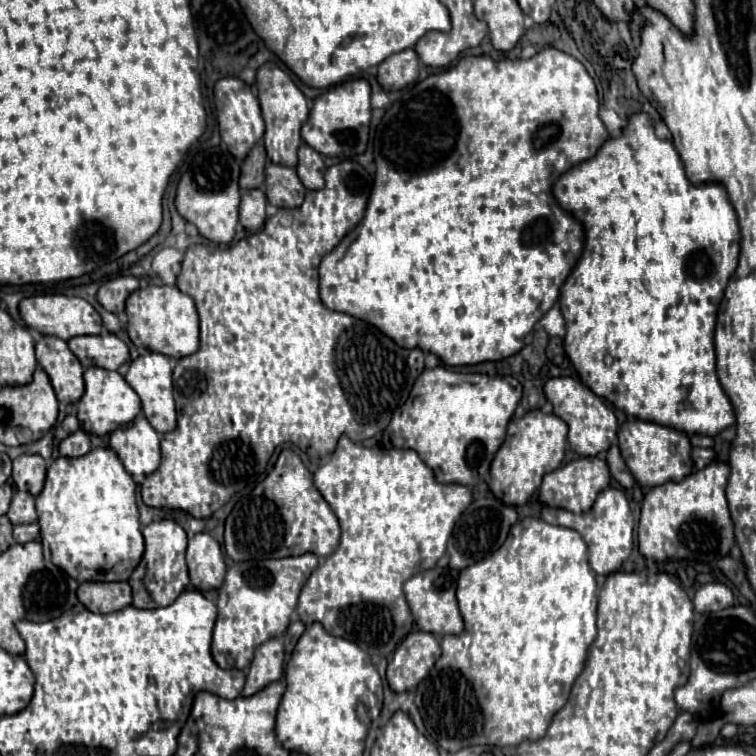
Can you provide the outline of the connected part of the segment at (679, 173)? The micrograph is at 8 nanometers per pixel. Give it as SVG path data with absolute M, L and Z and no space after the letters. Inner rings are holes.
M635 114L629 118L627 128L619 138L609 138L603 148L591 158L585 160L583 164L573 166L567 170L553 186L553 196L561 204L563 210L571 212L583 226L585 226L585 248L579 264L575 270L569 274L565 284L561 286L559 294L559 306L565 318L567 334L565 334L565 352L569 360L573 362L575 370L579 372L579 378L583 384L587 384L597 396L605 398L611 402L615 408L623 410L625 414L631 414L639 420L645 422L655 422L661 426L669 426L673 430L685 432L685 434L699 434L699 436L715 436L721 430L729 428L735 424L735 414L731 408L731 402L727 400L717 372L715 372L715 344L713 344L713 330L715 330L715 318L717 318L717 308L723 298L725 286L729 282L729 276L737 268L739 260L739 224L737 224L737 214L727 198L727 192L721 184L703 184L695 186L687 180L683 162L673 148L671 142L659 140L653 132L653 126L649 122L647 114Z

